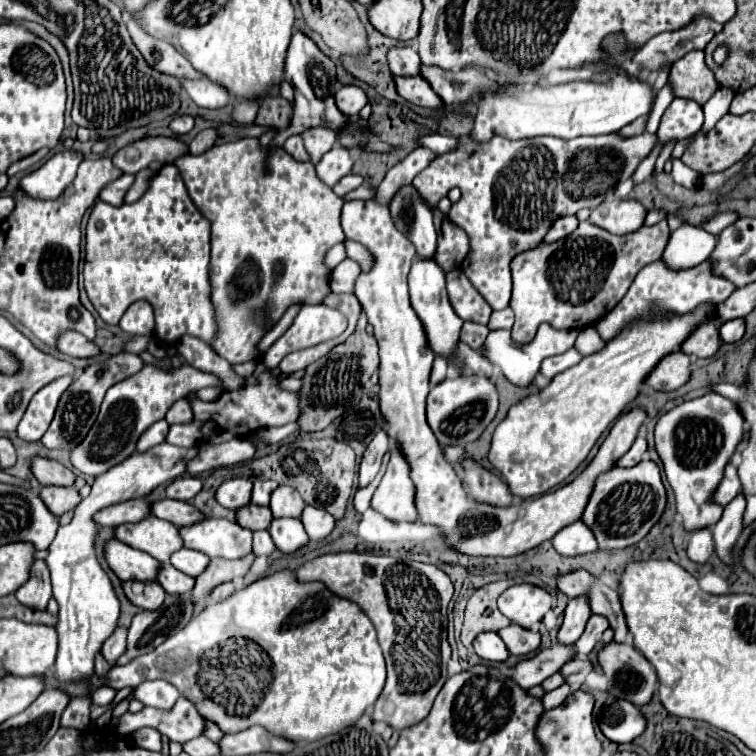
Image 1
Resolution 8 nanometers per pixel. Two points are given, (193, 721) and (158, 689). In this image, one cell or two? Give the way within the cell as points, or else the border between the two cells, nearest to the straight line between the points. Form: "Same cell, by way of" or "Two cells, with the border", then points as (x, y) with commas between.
Two cells, with the border (145, 706), (155, 707), (156, 709), (163, 710), (172, 709), (172, 707), (176, 704), (176, 701), (181, 696)

